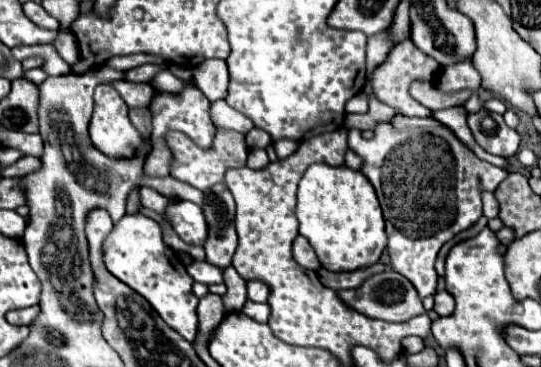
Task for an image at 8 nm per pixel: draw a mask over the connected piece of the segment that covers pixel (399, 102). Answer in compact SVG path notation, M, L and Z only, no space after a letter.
M407 39L407 41L397 43L397 45L389 51L387 59L385 59L381 65L375 67L375 71L371 73L371 85L373 85L373 91L375 91L377 99L383 101L385 105L397 109L401 115L429 117L431 111L429 111L427 107L423 107L419 101L415 101L415 99L411 97L409 87L411 87L413 81L423 81L426 79L432 81L435 77L435 73L437 73L437 67L441 67L441 65L439 65L435 59L431 59L431 57L423 55L421 51L417 51L417 47L413 47L411 39Z

